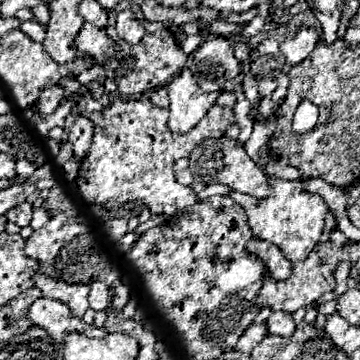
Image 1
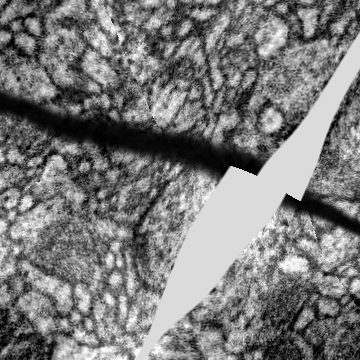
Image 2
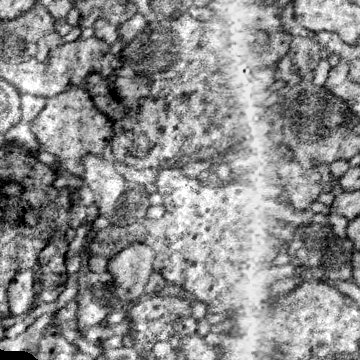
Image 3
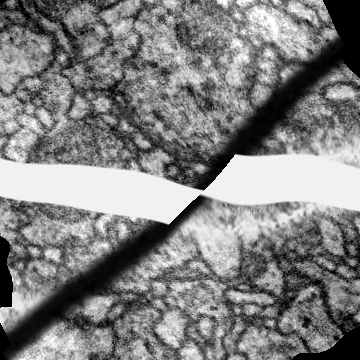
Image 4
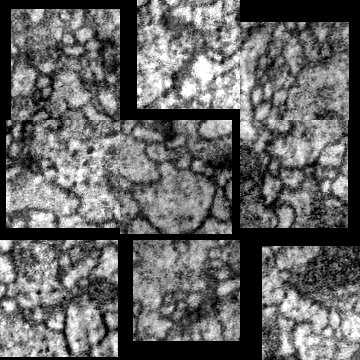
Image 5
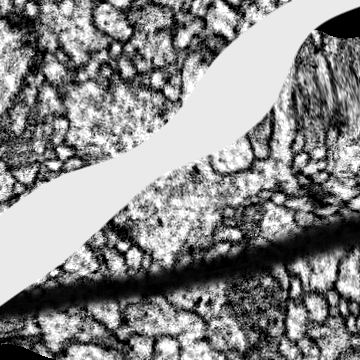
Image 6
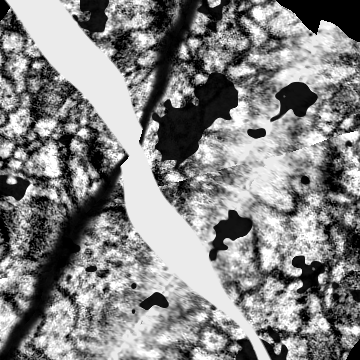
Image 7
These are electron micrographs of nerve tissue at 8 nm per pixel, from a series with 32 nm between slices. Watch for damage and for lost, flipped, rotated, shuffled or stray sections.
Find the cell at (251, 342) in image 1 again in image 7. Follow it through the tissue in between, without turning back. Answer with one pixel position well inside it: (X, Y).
(183, 334)

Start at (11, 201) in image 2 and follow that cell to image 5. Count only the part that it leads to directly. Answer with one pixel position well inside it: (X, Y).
(16, 112)

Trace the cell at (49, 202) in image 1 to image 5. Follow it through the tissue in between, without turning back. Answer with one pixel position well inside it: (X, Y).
(69, 93)

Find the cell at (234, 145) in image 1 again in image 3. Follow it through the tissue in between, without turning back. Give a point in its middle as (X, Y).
(123, 201)

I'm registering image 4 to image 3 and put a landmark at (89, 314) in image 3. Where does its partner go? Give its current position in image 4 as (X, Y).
(269, 279)

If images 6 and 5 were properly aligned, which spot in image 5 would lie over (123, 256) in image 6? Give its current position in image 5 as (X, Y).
(112, 89)

